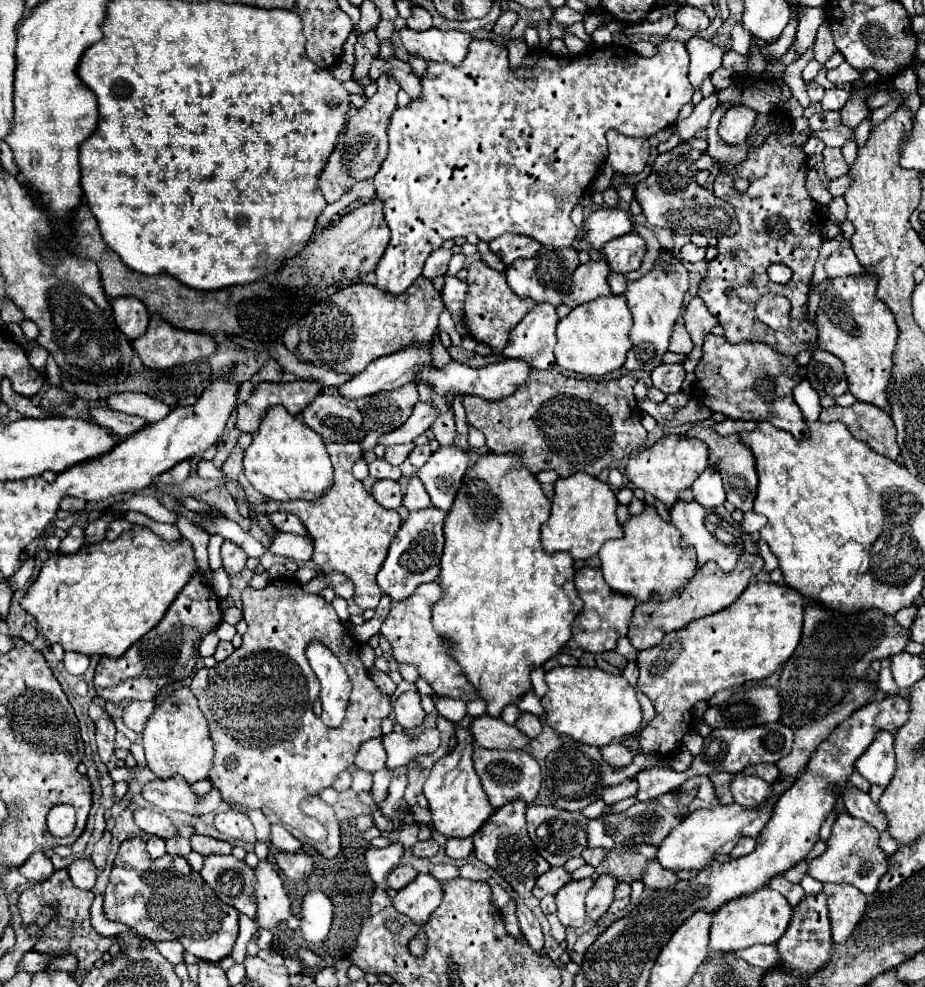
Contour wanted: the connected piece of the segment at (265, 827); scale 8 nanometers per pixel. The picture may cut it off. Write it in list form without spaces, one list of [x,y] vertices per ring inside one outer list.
[[[247,811],[247,815],[251,817],[251,823],[255,825],[257,841],[269,845],[271,843],[271,823],[269,823],[269,819],[261,811]]]

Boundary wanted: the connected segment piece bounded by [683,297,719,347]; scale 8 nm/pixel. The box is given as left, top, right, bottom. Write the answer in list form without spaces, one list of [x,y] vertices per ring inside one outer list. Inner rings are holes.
[[[693,297],[689,301],[689,305],[685,307],[685,313],[683,313],[683,319],[685,319],[685,327],[693,339],[695,345],[703,345],[703,337],[715,327],[719,325],[717,317],[711,315],[711,311],[707,309],[705,301],[701,297]]]

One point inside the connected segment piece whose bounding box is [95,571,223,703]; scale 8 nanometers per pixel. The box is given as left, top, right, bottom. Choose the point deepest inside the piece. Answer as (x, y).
(167, 653)

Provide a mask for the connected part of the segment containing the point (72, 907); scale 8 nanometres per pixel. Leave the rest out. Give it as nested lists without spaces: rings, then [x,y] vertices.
[[[55,871],[49,879],[45,879],[43,883],[37,883],[29,889],[25,889],[19,897],[19,913],[23,917],[23,923],[33,923],[33,919],[37,919],[37,915],[41,913],[45,903],[59,903],[57,905],[57,919],[51,921],[43,931],[41,931],[41,939],[37,941],[35,949],[41,953],[53,953],[53,955],[67,955],[73,953],[79,959],[79,971],[87,971],[93,967],[93,963],[105,953],[109,951],[109,947],[113,943],[117,943],[115,937],[103,937],[99,935],[91,923],[89,923],[89,907],[93,901],[93,893],[91,891],[83,891],[77,889],[67,871]]]

